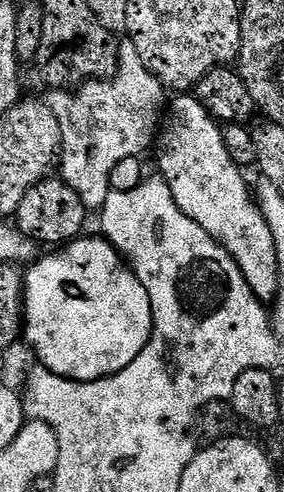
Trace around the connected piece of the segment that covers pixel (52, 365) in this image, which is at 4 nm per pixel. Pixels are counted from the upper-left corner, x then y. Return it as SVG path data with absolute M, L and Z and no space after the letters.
M82 236L73 239L72 242L54 249L57 250L54 254L49 254L46 258L45 255L38 257L37 261L32 263L23 274L24 341L29 341L30 348L37 353L36 361L40 365L59 376L70 378L72 382L98 382L101 378L109 378L111 375L117 374L123 368L127 368L131 364L131 360L135 360L135 356L139 356L139 352L143 352L143 348L148 344L149 338L153 334L153 311L155 308L147 296L147 288L143 288L143 284L138 280L137 275L133 273L125 259L118 254L116 248L104 237L96 237Z

